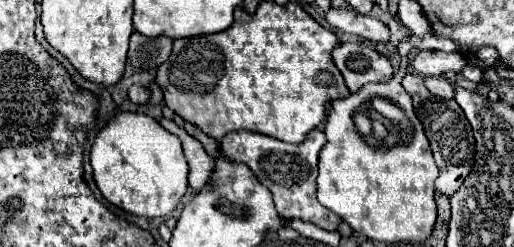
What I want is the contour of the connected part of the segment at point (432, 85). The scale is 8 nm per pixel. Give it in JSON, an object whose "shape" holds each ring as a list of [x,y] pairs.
{"shape":[[[437,76],[437,78],[425,78],[425,86],[431,94],[439,96],[439,98],[445,98],[445,100],[451,100],[455,96],[455,88],[453,84],[443,78],[443,76]]]}

